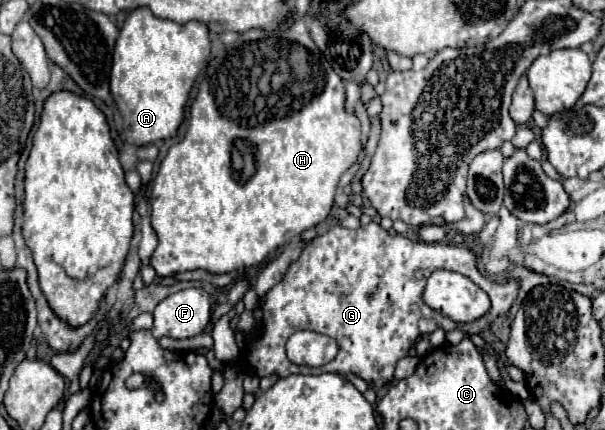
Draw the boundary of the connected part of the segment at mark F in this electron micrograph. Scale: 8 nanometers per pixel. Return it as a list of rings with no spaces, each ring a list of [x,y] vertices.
[[[186,288],[164,298],[154,310],[152,334],[156,338],[192,338],[210,322],[212,302],[204,288]]]

